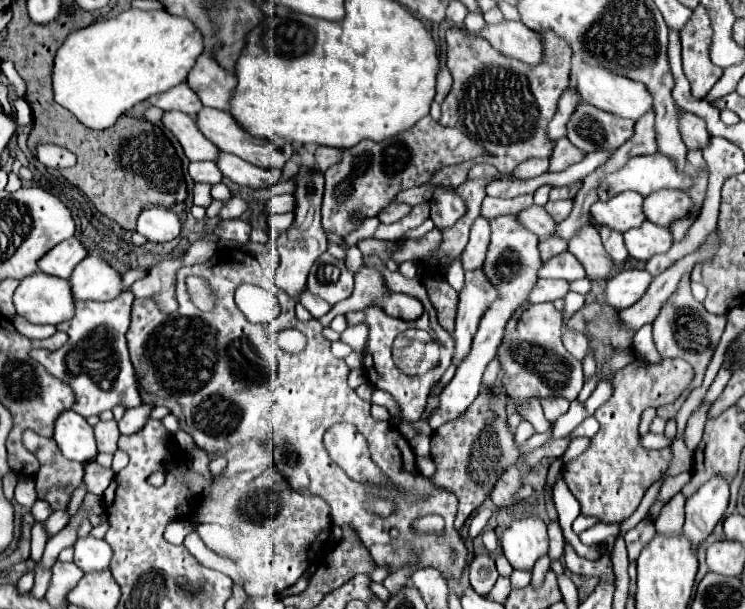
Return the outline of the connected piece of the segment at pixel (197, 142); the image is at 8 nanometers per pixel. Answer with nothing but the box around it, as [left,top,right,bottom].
[163,110,221,162]

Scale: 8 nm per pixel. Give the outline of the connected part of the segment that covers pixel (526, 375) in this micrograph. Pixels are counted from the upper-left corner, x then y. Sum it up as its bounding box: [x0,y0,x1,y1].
[497,304,583,404]

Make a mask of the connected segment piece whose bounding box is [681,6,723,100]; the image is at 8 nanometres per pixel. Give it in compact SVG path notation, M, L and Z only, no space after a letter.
M697 6L691 20L681 30L683 46L683 72L691 84L691 92L697 100L703 100L713 84L721 78L723 70L709 58L713 28L705 6Z

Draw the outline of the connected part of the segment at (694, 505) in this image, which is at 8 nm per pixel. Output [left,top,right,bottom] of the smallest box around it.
[683,478,729,552]

